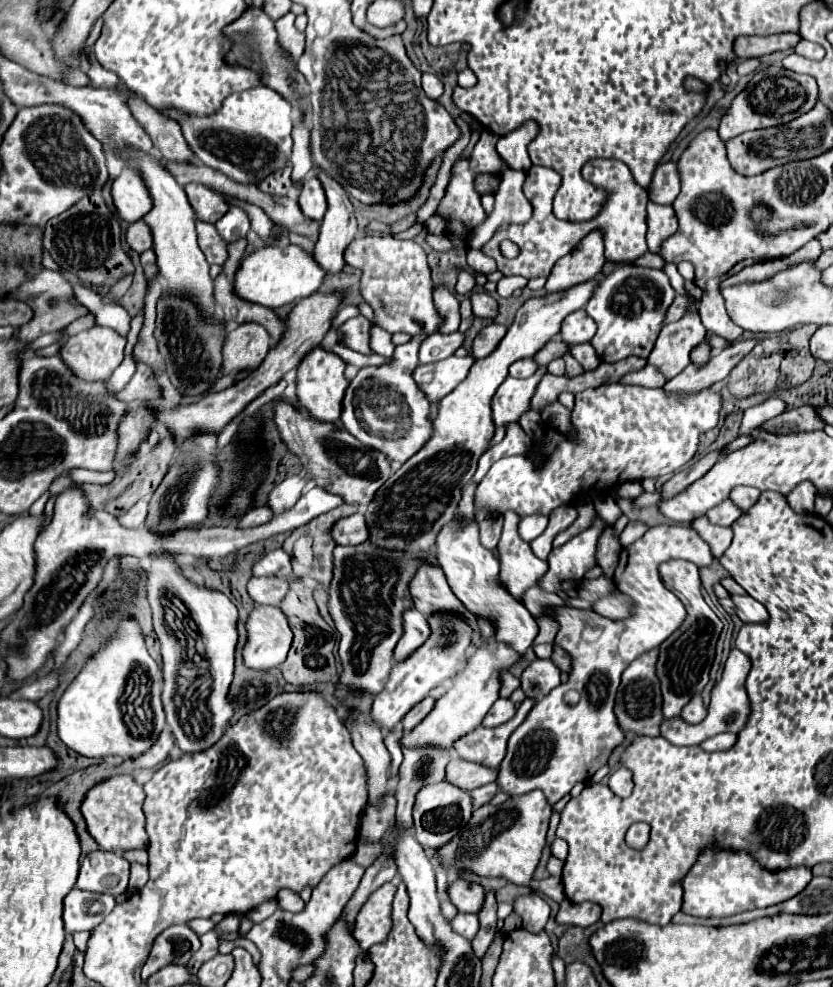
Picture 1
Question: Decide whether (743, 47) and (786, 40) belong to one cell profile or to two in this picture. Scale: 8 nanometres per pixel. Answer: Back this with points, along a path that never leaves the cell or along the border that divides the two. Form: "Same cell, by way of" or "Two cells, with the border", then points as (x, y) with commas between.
Same cell, by way of (745, 50)

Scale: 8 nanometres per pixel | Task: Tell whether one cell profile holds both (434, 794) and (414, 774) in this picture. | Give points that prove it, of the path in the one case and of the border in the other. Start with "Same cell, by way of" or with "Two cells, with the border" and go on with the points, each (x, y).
Two cells, with the border (413, 829), (412, 810), (417, 793), (423, 787), (440, 783), (444, 780)

